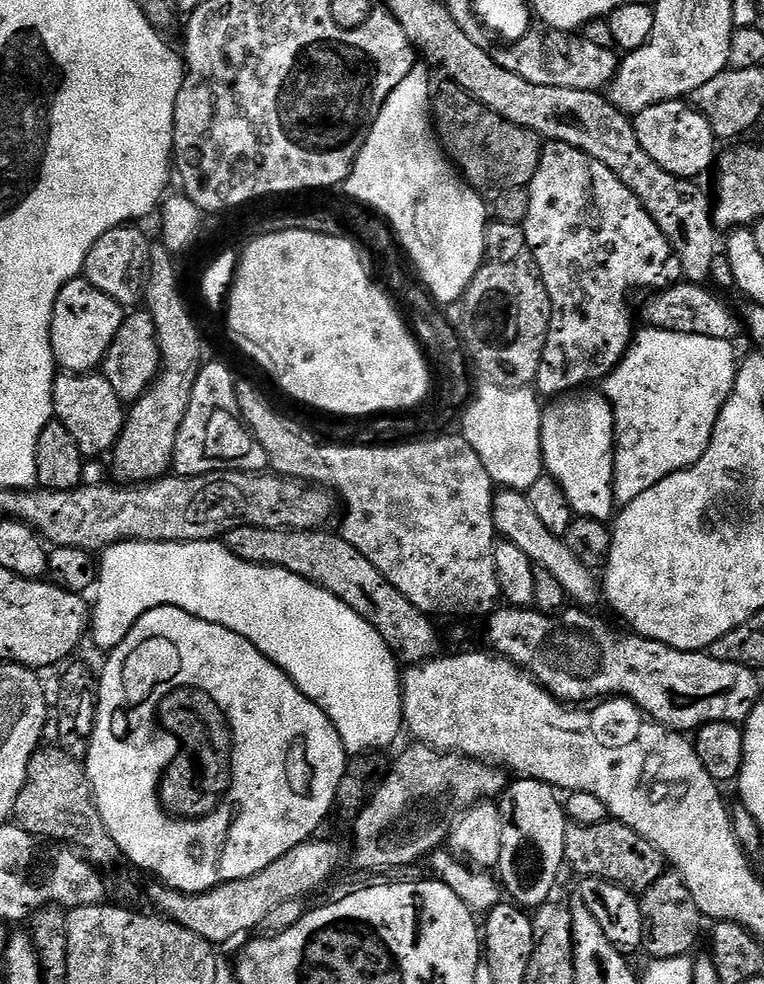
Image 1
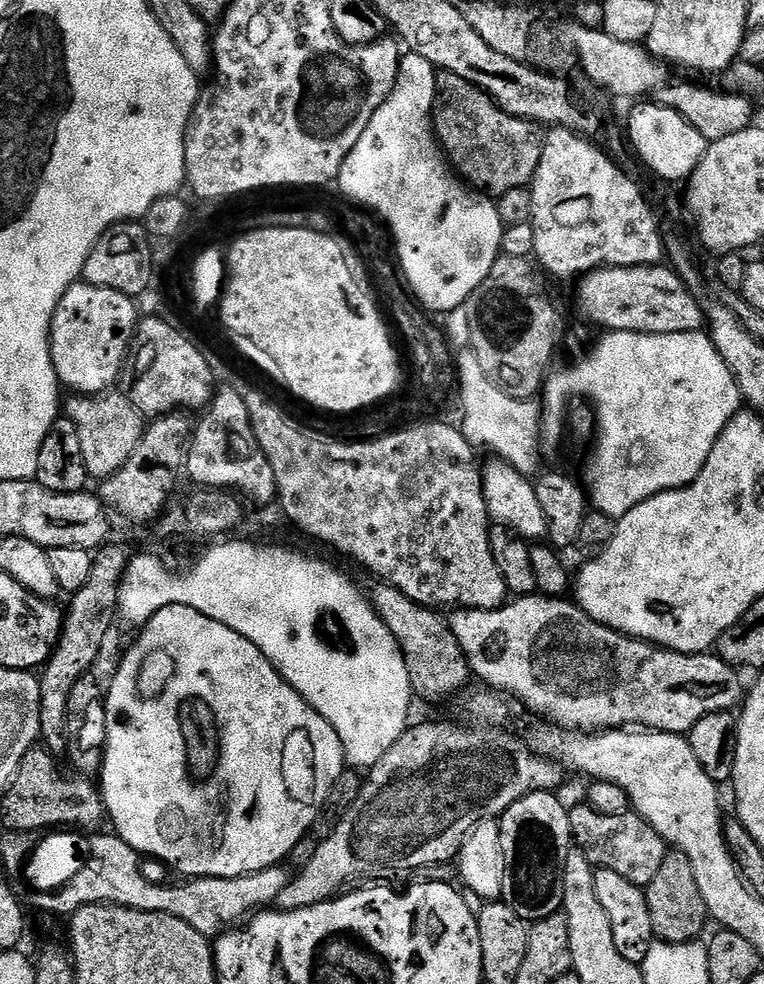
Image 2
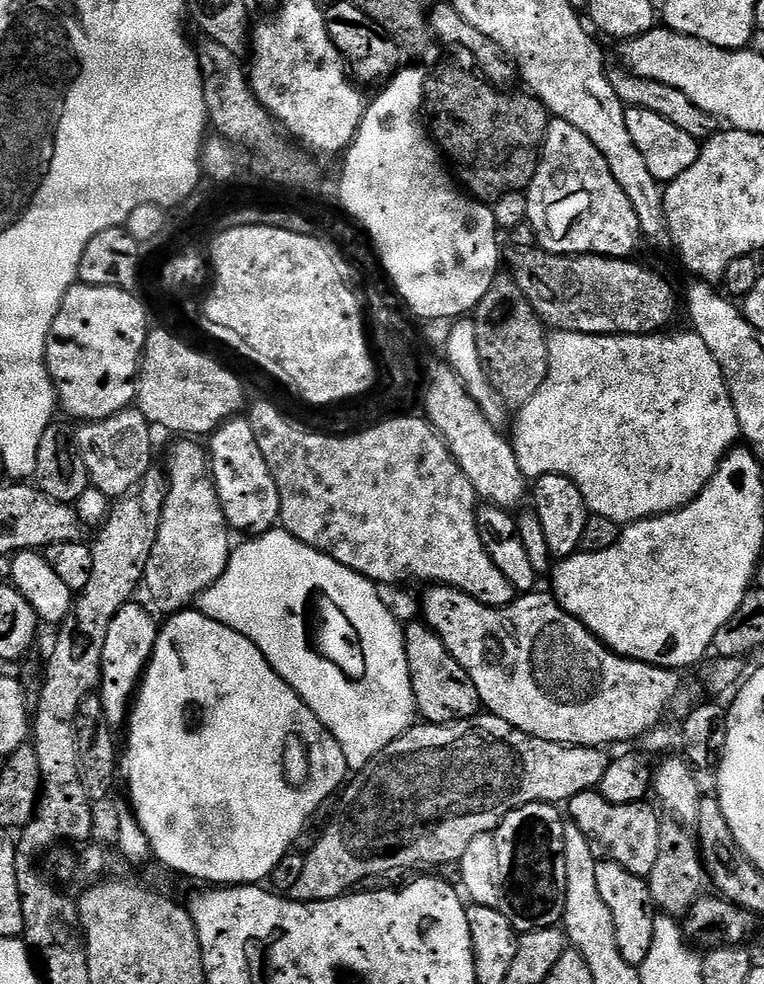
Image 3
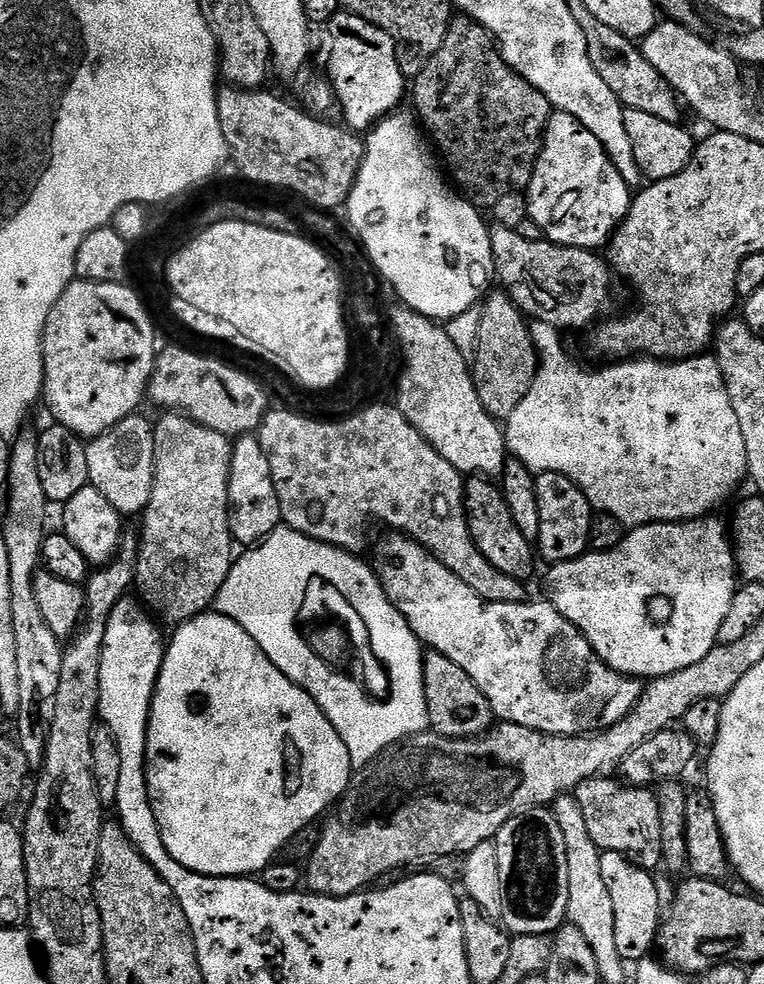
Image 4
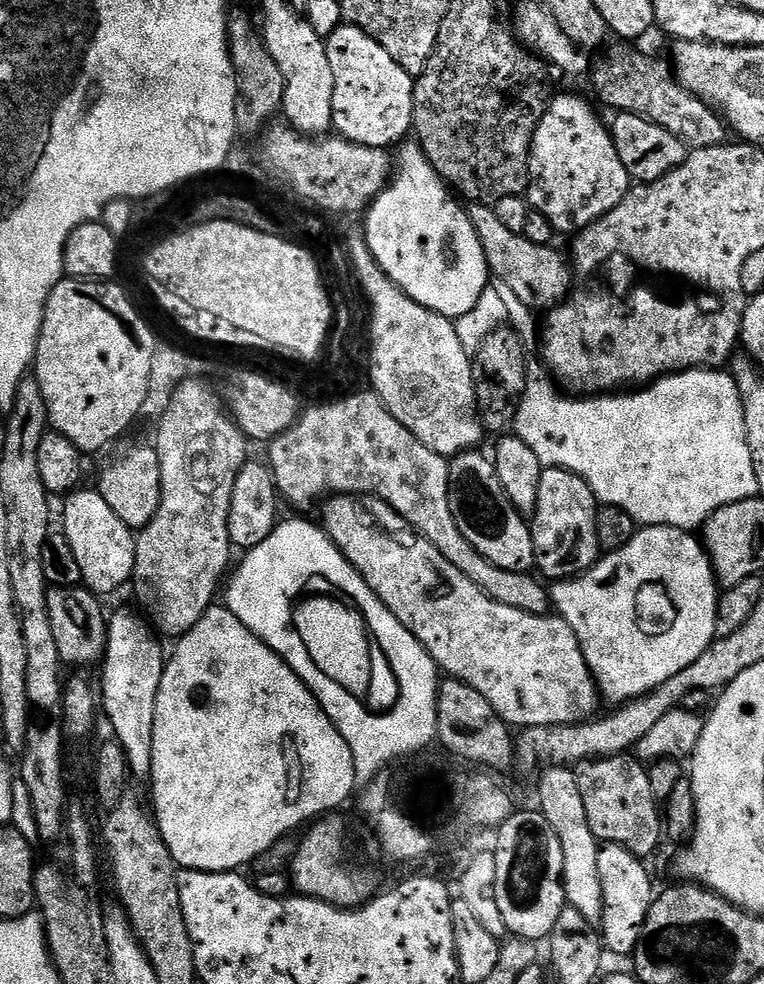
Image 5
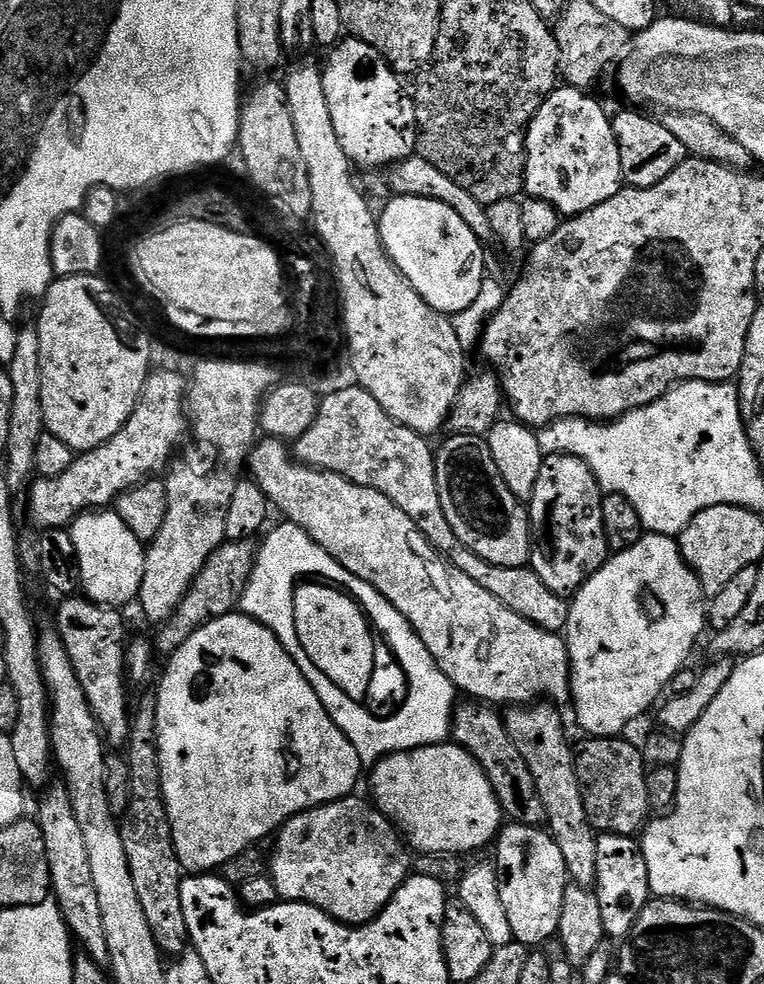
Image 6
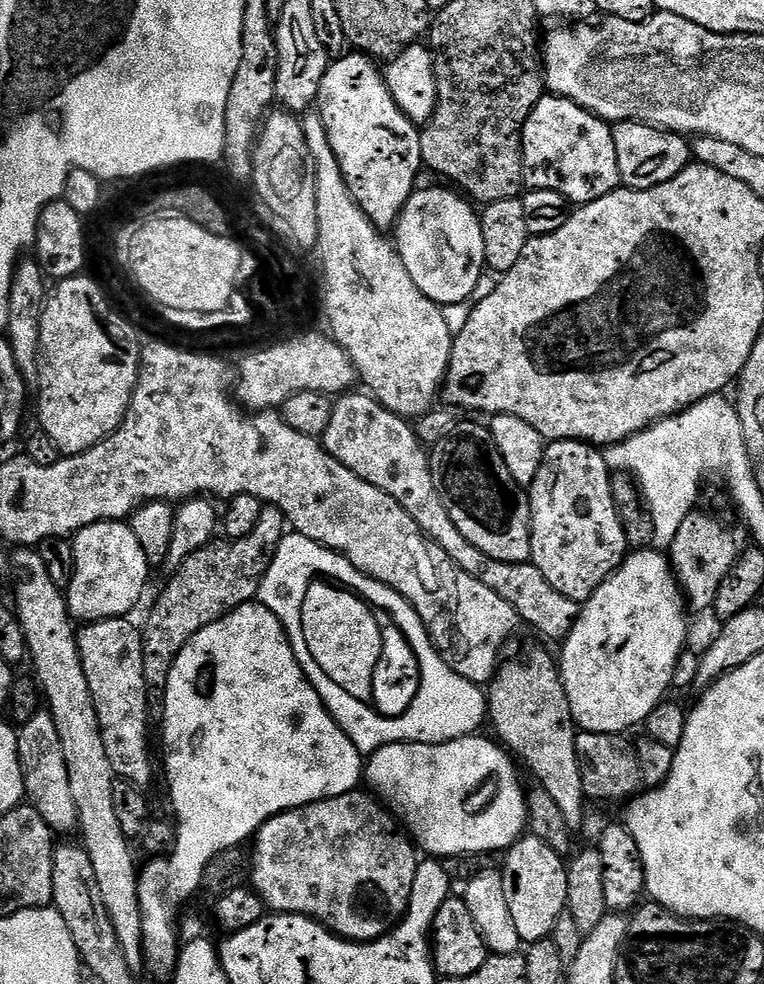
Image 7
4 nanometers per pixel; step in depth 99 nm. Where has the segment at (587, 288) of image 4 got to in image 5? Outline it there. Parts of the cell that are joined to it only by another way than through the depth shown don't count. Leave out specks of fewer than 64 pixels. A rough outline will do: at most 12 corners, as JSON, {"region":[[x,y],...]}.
{"region":[[493,205],[466,211],[489,273],[528,308],[568,299],[565,253],[509,230]]}

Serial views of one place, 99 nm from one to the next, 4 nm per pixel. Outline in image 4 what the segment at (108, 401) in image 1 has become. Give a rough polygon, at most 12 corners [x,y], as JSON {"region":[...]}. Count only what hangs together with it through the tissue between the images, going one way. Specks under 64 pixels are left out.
{"region":[[135,412],[85,443],[88,483],[121,517],[148,509],[153,421]]}

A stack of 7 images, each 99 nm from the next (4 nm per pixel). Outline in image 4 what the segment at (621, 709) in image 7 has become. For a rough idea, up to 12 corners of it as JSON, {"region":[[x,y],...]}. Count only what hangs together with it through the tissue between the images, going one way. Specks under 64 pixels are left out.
{"region":[[716,518],[551,565],[552,604],[621,676],[715,648],[738,587]]}

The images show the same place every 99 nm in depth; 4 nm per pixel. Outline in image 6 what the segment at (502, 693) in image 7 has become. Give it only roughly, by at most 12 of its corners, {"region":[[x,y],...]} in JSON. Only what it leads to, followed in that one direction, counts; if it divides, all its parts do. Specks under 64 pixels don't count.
{"region":[[548,702],[512,706],[504,725],[546,802],[571,883],[592,888],[598,833],[574,748]]}

